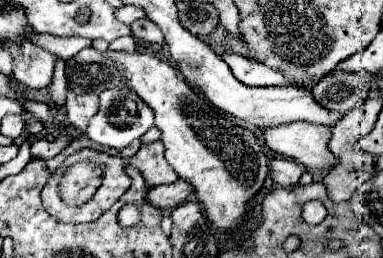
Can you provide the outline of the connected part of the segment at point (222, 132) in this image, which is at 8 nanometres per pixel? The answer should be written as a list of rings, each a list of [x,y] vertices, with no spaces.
[[[88,47],[66,61],[66,77],[68,89],[76,95],[100,95],[106,89],[128,87],[142,97],[154,111],[154,127],[162,133],[160,141],[166,147],[166,161],[178,177],[194,185],[208,219],[222,231],[232,231],[242,223],[248,201],[262,189],[268,173],[266,153],[256,135],[242,127],[242,121],[200,99],[170,63],[148,51],[106,51],[102,55]]]

